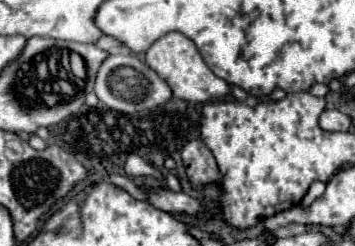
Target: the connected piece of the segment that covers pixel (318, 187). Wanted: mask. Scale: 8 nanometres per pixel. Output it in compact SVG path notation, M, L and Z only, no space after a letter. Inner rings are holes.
M314 181L314 183L310 185L310 189L308 189L308 193L304 195L302 205L304 205L304 207L310 205L314 199L318 199L318 197L324 193L324 189L326 189L326 183L322 183L322 181Z

